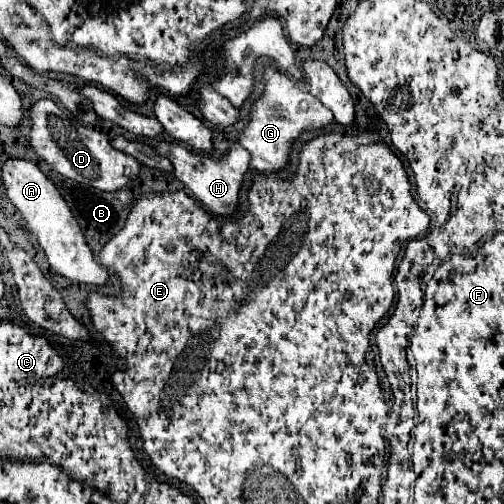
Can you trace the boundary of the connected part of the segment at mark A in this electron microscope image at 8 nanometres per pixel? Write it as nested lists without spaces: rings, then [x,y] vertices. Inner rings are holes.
[[[9,159],[3,165],[3,183],[7,187],[7,197],[11,203],[21,211],[25,217],[31,233],[37,237],[39,245],[43,247],[49,265],[55,273],[63,275],[69,281],[77,283],[89,283],[103,287],[109,281],[109,273],[103,265],[97,263],[93,257],[91,247],[85,241],[85,235],[73,217],[69,205],[61,197],[59,189],[53,185],[53,181],[31,161],[25,159]]]

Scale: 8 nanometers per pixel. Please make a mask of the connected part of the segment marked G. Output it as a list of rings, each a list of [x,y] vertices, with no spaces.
[[[267,67],[265,71],[265,95],[251,109],[251,121],[241,133],[239,143],[251,153],[251,169],[259,173],[277,173],[289,165],[289,155],[293,151],[293,143],[305,131],[325,129],[333,123],[333,113],[317,103],[317,99],[301,91],[287,75]]]

